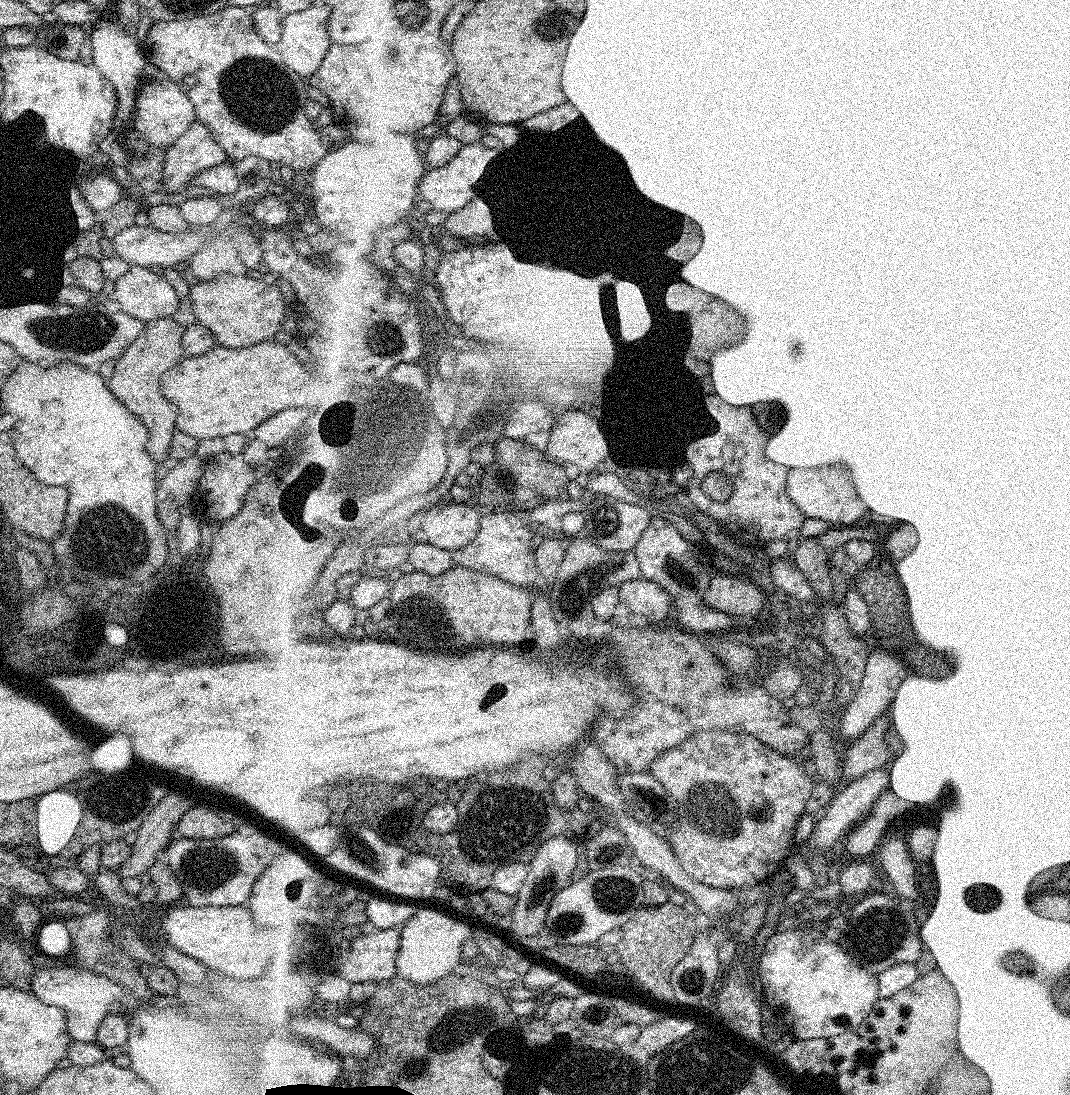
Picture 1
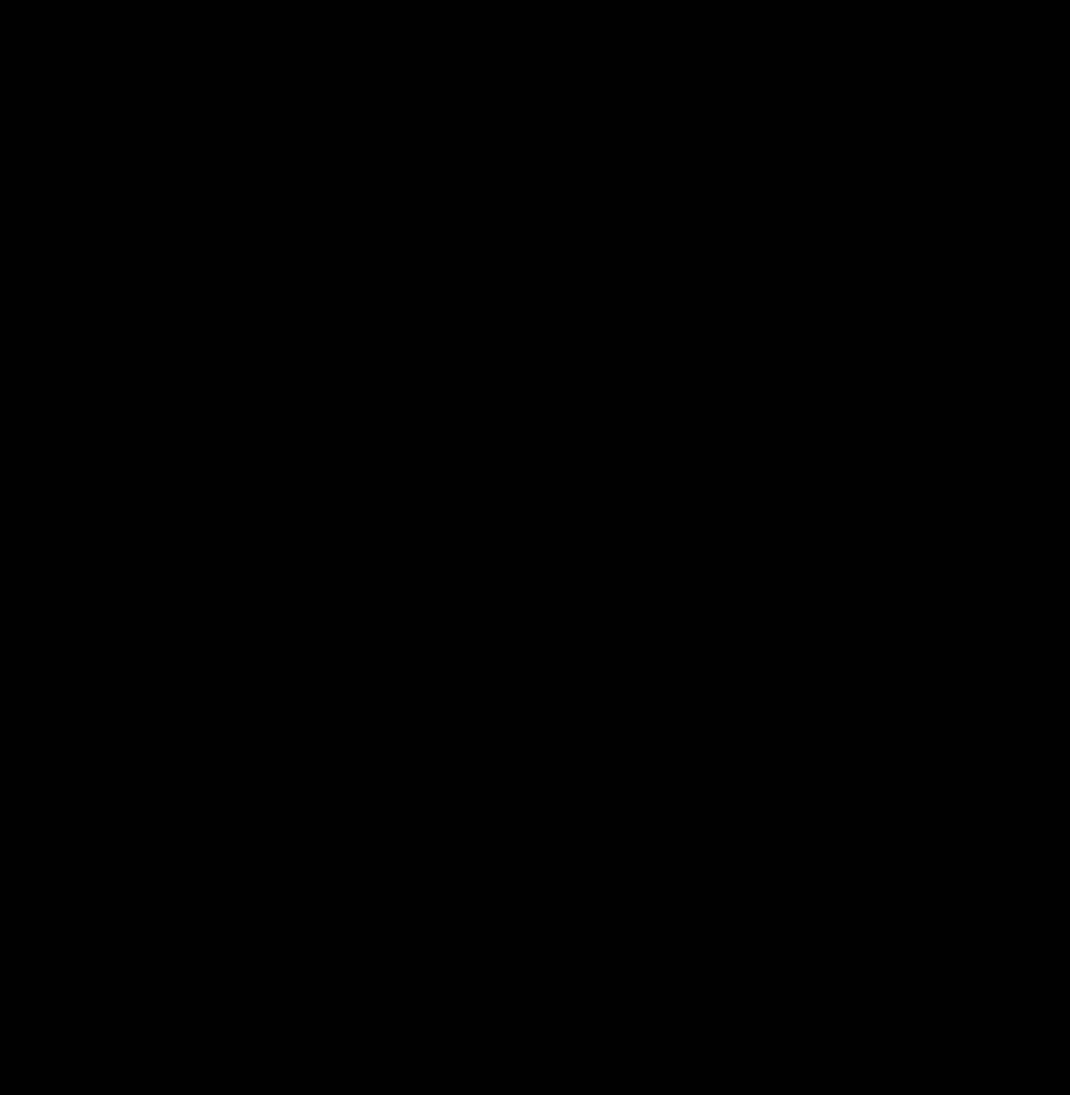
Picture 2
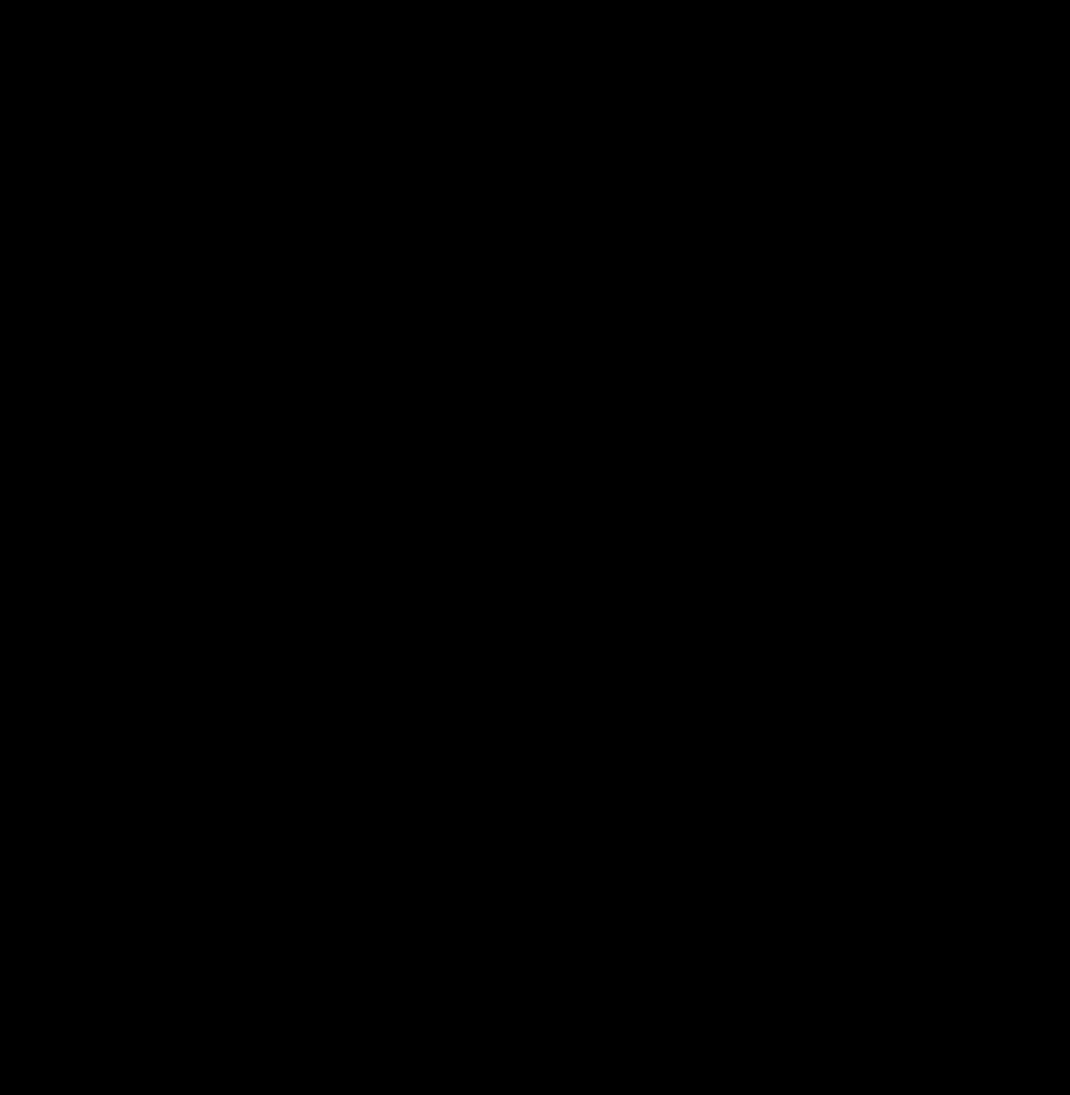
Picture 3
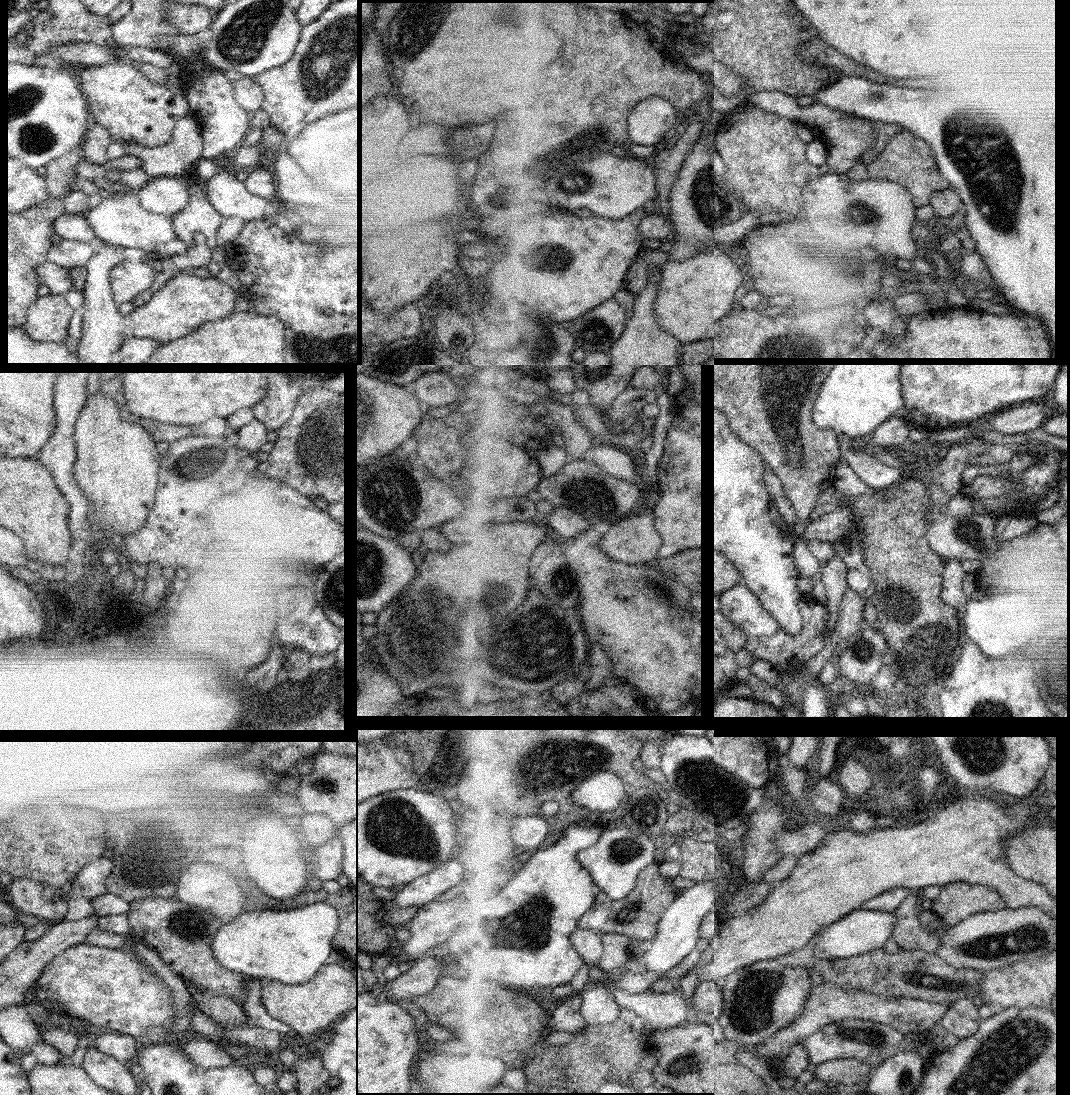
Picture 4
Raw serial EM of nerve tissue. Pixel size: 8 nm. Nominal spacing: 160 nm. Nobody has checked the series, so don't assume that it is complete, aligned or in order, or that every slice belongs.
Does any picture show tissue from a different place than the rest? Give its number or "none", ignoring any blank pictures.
none

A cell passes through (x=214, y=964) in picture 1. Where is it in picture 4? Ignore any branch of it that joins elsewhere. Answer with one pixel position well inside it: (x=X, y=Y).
(x=286, y=947)

